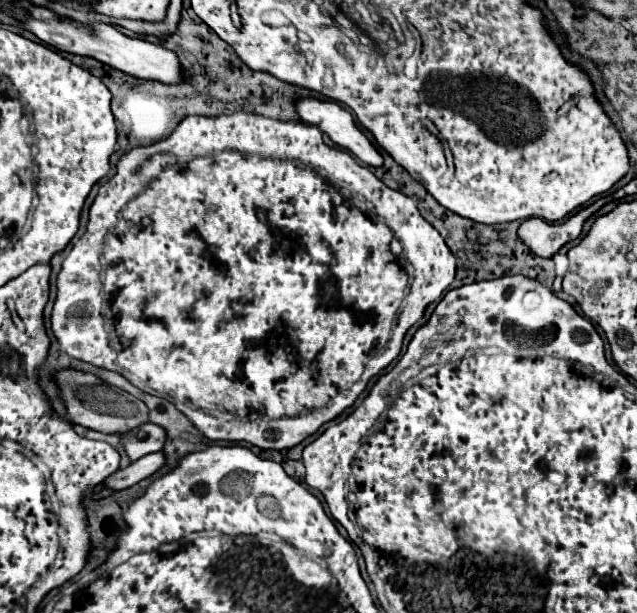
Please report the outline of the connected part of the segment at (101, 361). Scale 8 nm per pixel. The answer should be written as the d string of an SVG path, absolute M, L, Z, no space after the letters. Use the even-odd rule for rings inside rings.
M243 112L223 114L217 118L187 116L169 138L123 154L117 162L117 174L99 188L89 210L87 232L79 242L75 242L57 276L59 294L53 306L51 328L69 356L119 372L143 392L171 400L207 438L249 442L261 450L289 450L349 408L365 390L367 380L397 358L405 332L423 316L427 304L443 296L455 278L455 268L455 256L443 242L441 234L419 214L415 202L409 196L387 188L369 172L369 168L351 158L349 152L327 146L317 126L279 122ZM161 152L175 156L175 164L165 166L153 178L149 176L151 168L145 168L145 162Z

